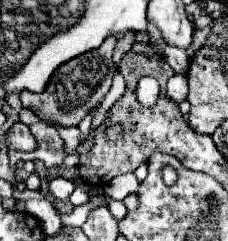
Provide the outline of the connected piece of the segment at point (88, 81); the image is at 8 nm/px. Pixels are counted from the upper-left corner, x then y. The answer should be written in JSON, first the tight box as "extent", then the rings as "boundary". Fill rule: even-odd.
{"extent":[21,37,117,127],"boundary":[[[107,37],[101,47],[93,49],[89,53],[83,53],[81,57],[75,57],[69,63],[61,65],[53,73],[53,77],[51,77],[45,93],[29,93],[29,91],[23,91],[21,93],[23,107],[31,109],[39,119],[43,119],[43,121],[47,121],[51,125],[57,125],[57,127],[73,127],[73,125],[79,125],[81,119],[89,111],[93,111],[93,109],[97,109],[101,105],[103,97],[107,95],[107,91],[111,87],[111,79],[117,73],[117,67],[115,67],[115,63],[111,59],[115,41],[117,41],[115,37]]]}

